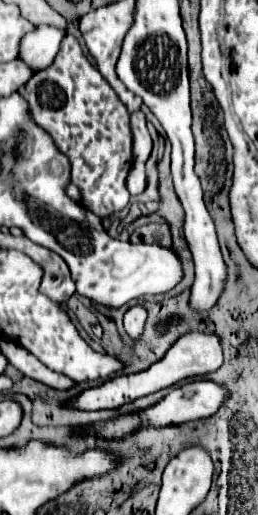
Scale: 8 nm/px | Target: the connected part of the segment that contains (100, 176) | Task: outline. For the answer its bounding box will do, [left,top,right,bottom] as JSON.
[19,36,133,218]

